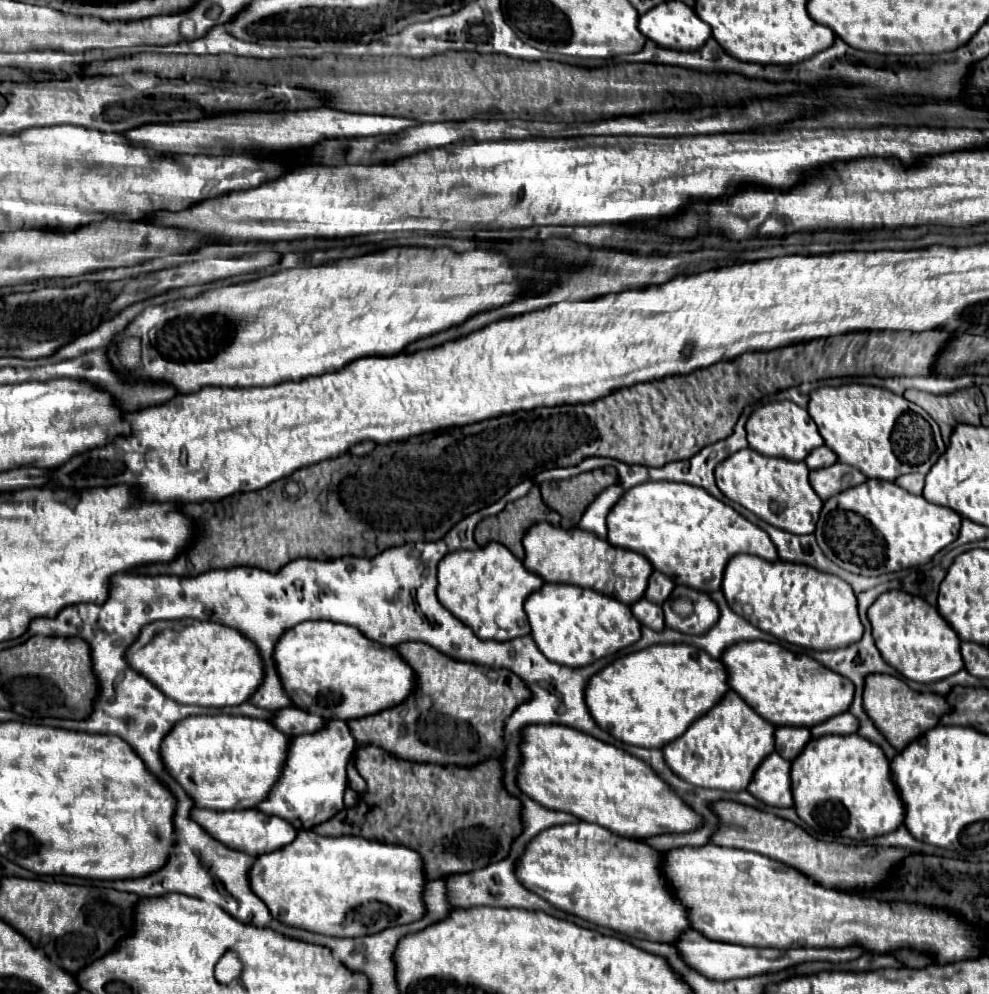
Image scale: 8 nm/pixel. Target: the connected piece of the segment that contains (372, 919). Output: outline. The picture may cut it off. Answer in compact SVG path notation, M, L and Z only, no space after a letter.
M302 830L298 832L296 840L290 842L288 846L252 858L248 870L248 882L250 882L250 890L262 902L266 902L272 918L276 918L278 922L286 926L300 926L302 930L310 930L334 938L376 934L388 926L414 922L424 914L424 904L422 904L424 872L422 872L420 856L404 846L370 842L358 836L326 838L326 836L318 836L312 830Z

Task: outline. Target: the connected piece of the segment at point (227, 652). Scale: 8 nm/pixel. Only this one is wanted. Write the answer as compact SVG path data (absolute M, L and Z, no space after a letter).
M192 618L146 624L140 636L128 646L126 662L132 670L138 670L138 674L150 678L168 698L206 708L246 702L264 678L258 650L244 634L222 624Z

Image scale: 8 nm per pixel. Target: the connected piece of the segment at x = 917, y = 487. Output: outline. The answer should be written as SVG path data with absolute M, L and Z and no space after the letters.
M904 474L904 476L896 478L896 484L902 486L904 490L908 490L910 494L922 494L924 476L922 474Z

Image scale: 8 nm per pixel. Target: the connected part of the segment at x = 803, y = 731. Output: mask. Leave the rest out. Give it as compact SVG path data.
M780 726L774 732L776 738L776 752L782 754L786 760L794 760L806 742L810 740L810 730L808 728L792 728L792 726Z

